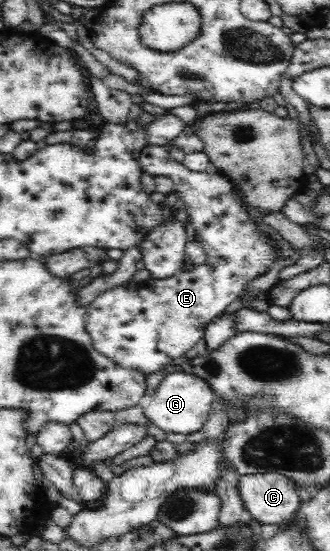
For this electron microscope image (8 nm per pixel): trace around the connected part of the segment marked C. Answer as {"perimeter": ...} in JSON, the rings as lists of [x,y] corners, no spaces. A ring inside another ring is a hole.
{"perimeter":[[[277,473],[240,476],[237,484],[244,509],[253,522],[279,525],[290,522],[301,504],[295,486]]]}

